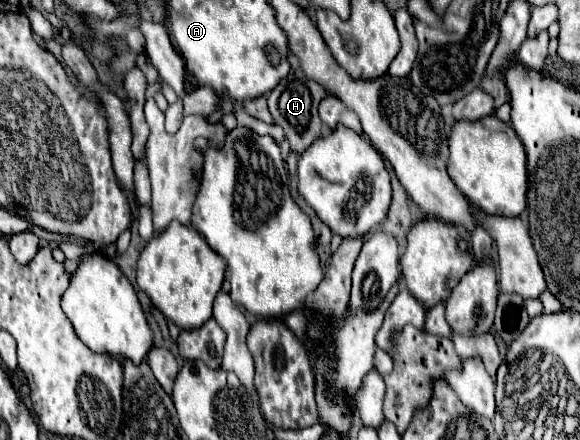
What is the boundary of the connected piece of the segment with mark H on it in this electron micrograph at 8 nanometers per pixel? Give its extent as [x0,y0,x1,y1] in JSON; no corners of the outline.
[268,54,328,154]

